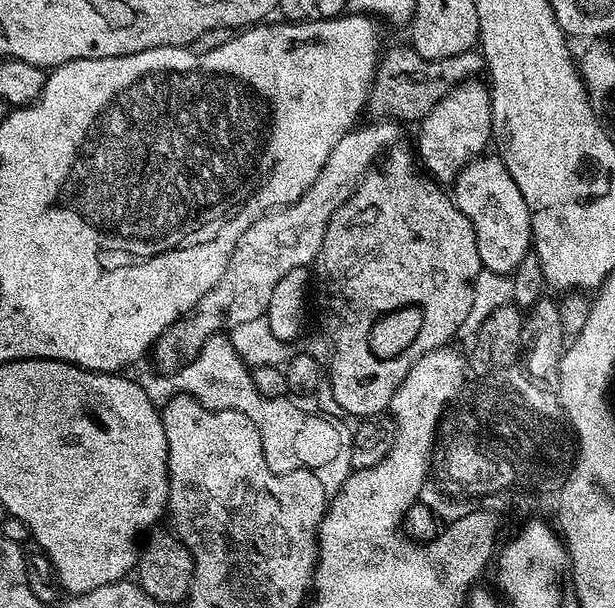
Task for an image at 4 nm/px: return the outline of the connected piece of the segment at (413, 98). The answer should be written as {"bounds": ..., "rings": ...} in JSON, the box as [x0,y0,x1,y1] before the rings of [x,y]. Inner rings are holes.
{"bounds":[368,45,483,124],"rings":[[[409,45],[394,46],[387,54],[385,51],[381,55],[378,71],[374,74],[368,103],[369,117],[374,120],[397,120],[402,124],[417,123],[425,118],[429,110],[436,108],[436,104],[444,100],[444,96],[448,96],[453,86],[471,81],[475,76],[481,75],[483,70],[482,55],[477,49],[460,52],[460,56],[428,60]]]}

